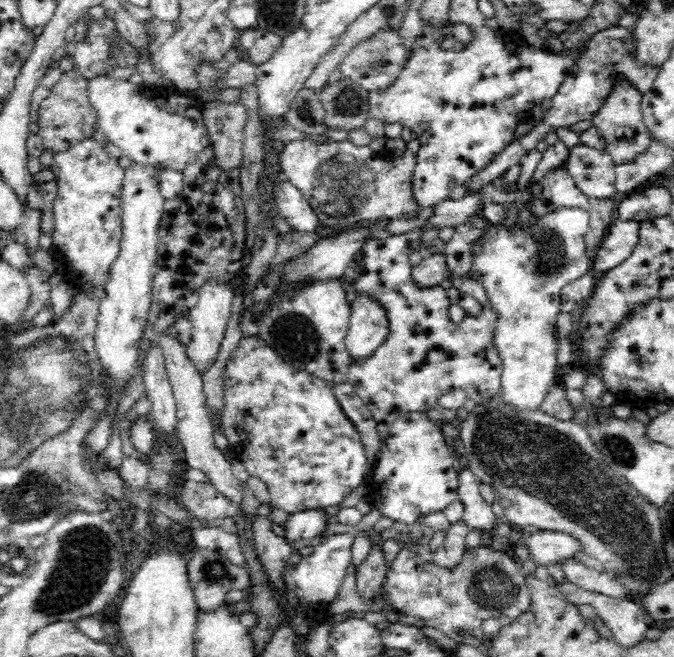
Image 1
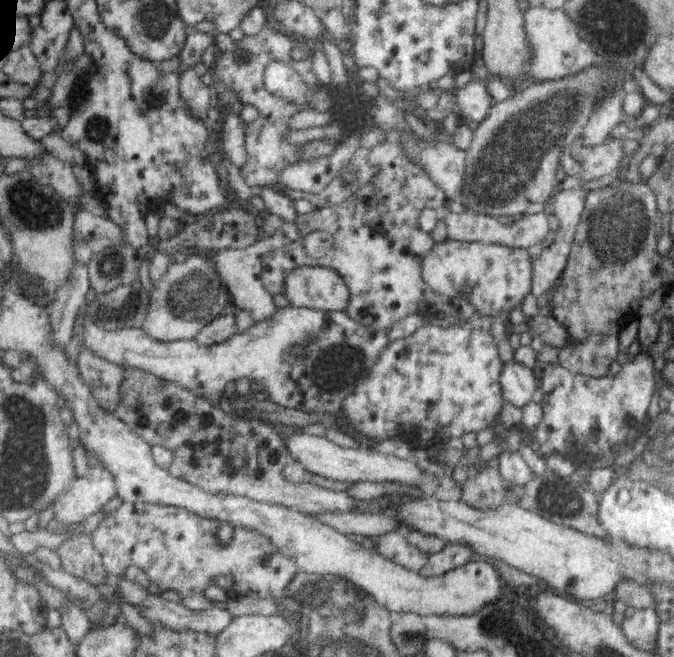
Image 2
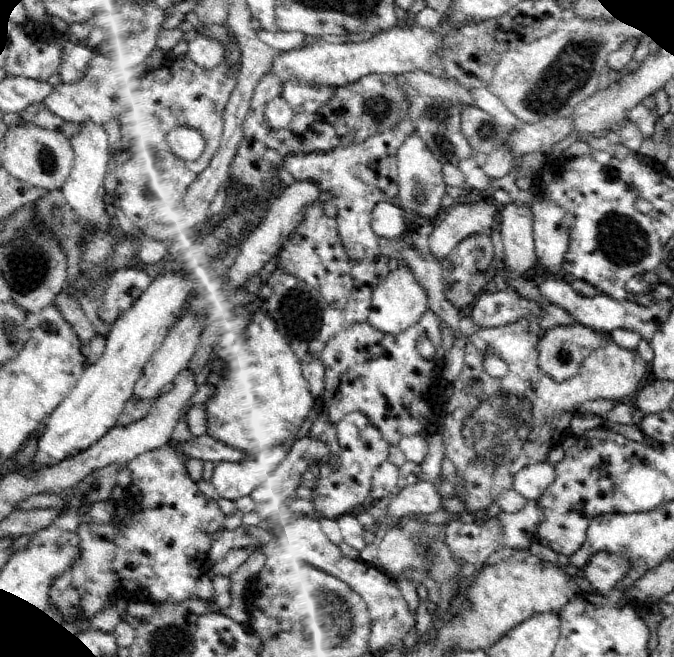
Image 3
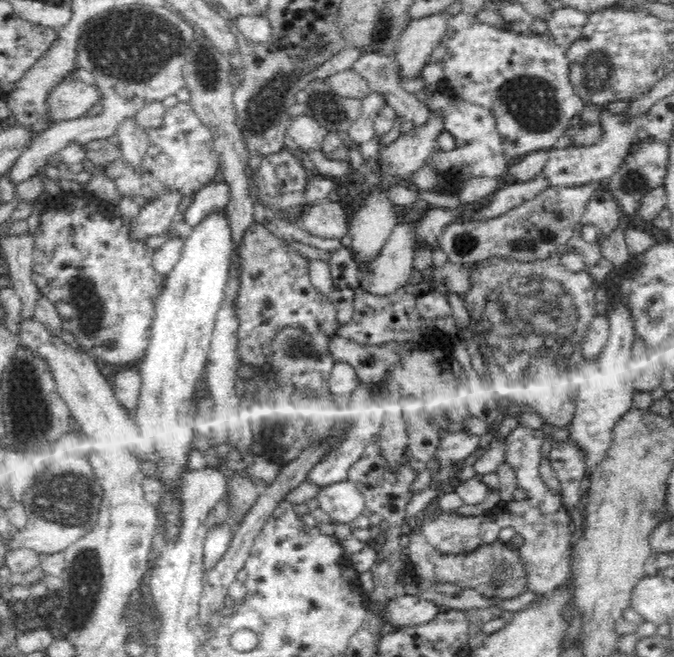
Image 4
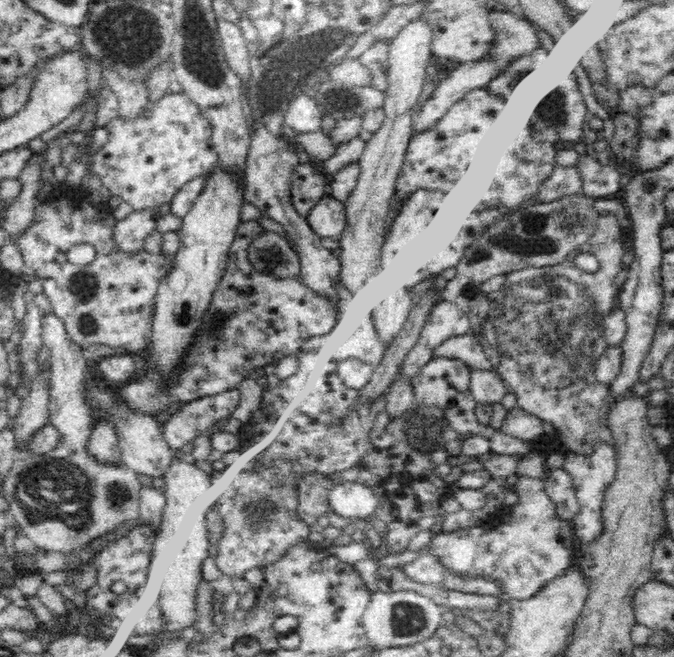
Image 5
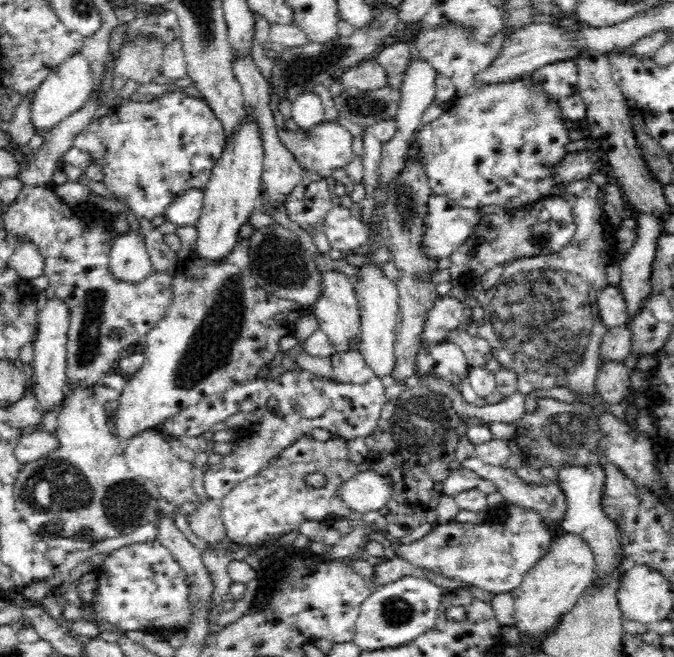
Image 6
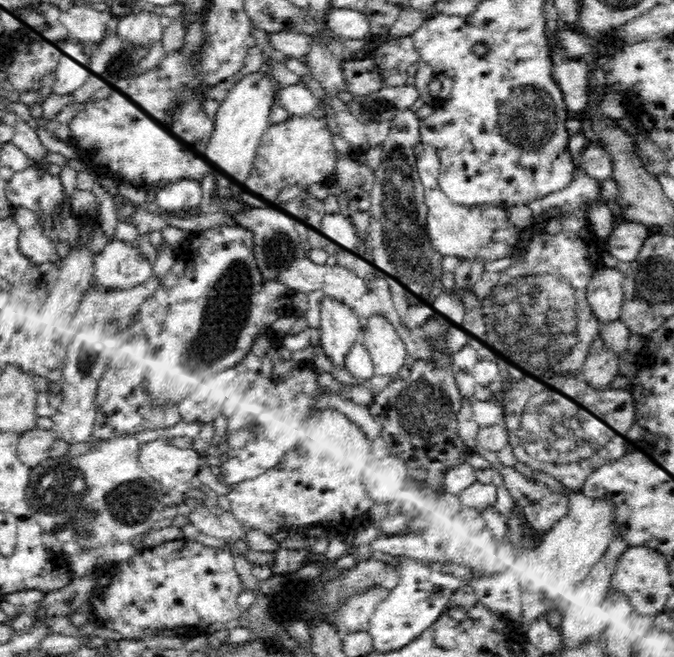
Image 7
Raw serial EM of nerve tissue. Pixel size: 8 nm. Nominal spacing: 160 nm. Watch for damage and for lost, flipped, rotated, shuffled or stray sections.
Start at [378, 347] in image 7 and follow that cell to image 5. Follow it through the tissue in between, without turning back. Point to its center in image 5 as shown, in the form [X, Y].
[410, 51]

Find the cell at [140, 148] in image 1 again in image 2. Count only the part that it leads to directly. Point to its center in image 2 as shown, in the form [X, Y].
[86, 495]

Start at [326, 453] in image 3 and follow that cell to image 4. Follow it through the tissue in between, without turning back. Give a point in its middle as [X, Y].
[394, 438]

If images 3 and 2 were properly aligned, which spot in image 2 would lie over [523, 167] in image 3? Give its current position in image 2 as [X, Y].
[124, 210]

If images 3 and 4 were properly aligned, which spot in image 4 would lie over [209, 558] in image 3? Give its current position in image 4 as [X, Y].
[356, 585]

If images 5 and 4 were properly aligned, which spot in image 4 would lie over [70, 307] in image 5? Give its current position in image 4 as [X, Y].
[72, 314]

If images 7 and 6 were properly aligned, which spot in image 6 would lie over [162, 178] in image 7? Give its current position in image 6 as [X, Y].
[160, 191]

